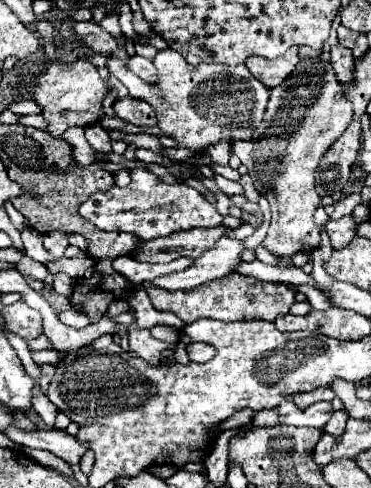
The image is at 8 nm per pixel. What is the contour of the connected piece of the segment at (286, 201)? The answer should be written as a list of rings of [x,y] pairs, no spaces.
[[[304,59],[270,91],[264,119],[252,139],[234,145],[234,153],[248,167],[254,187],[266,193],[272,207],[270,229],[262,245],[278,257],[280,269],[294,269],[292,259],[296,253],[320,245],[320,229],[312,219],[314,209],[320,205],[320,195],[314,189],[314,173],[326,147],[348,127],[350,115],[352,107],[340,93],[332,65],[320,59]]]

